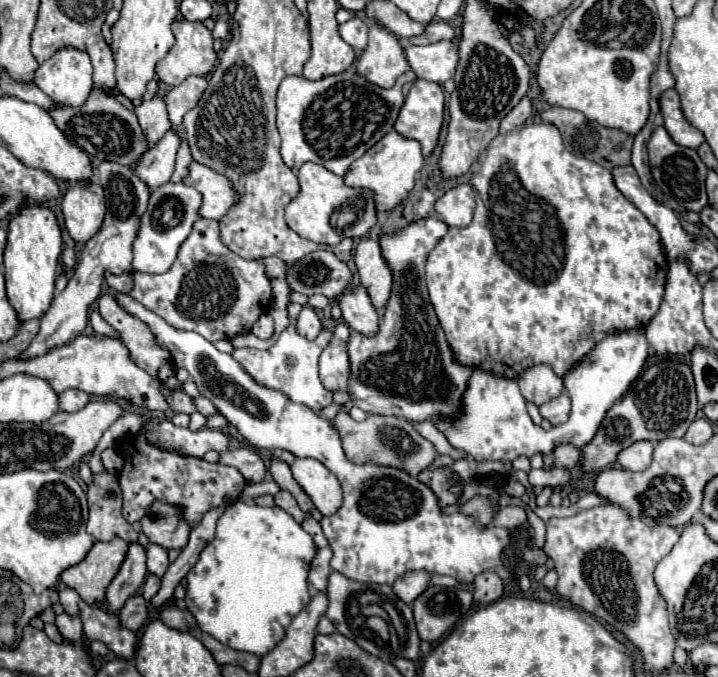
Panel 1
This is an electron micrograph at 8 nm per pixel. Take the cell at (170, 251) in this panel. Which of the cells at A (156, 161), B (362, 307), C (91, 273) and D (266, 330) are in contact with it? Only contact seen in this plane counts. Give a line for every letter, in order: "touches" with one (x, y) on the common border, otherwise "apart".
A: touches (160, 186)
B: apart
C: touches (137, 230)
D: apart

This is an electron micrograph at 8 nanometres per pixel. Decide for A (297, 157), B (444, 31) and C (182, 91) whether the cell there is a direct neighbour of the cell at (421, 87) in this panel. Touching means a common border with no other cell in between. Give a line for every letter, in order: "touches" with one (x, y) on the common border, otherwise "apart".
A: touches (398, 113)
B: apart
C: apart

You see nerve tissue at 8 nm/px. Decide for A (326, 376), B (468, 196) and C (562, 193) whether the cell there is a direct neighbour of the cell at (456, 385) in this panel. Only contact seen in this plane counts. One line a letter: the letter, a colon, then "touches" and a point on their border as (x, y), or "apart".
A: touches (348, 360)
B: touches (442, 220)
C: touches (434, 308)

